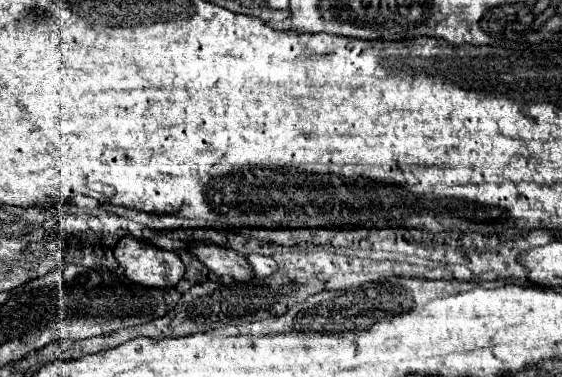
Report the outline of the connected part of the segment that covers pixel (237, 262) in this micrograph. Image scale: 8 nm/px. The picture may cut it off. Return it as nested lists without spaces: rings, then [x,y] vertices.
[[[202,244],[198,248],[198,258],[218,276],[230,276],[234,280],[238,280],[238,276],[242,276],[242,282],[246,282],[254,276],[246,258],[230,248]]]

